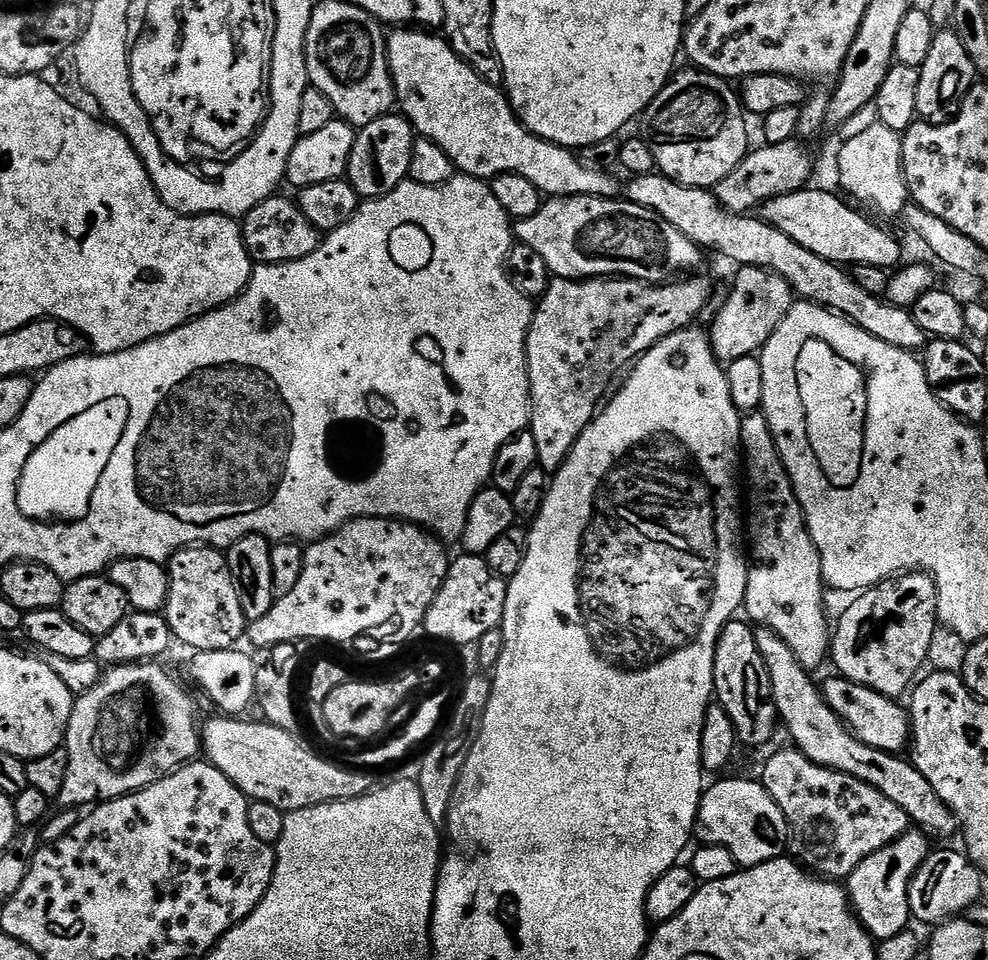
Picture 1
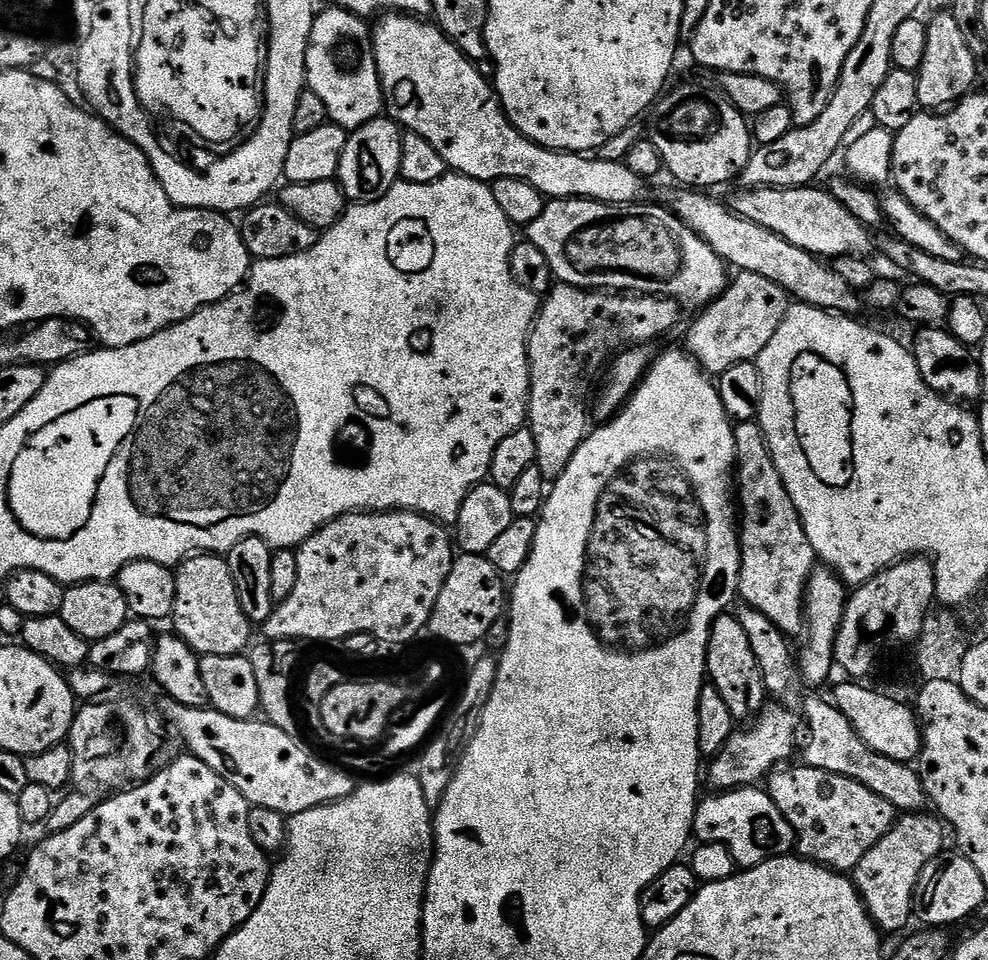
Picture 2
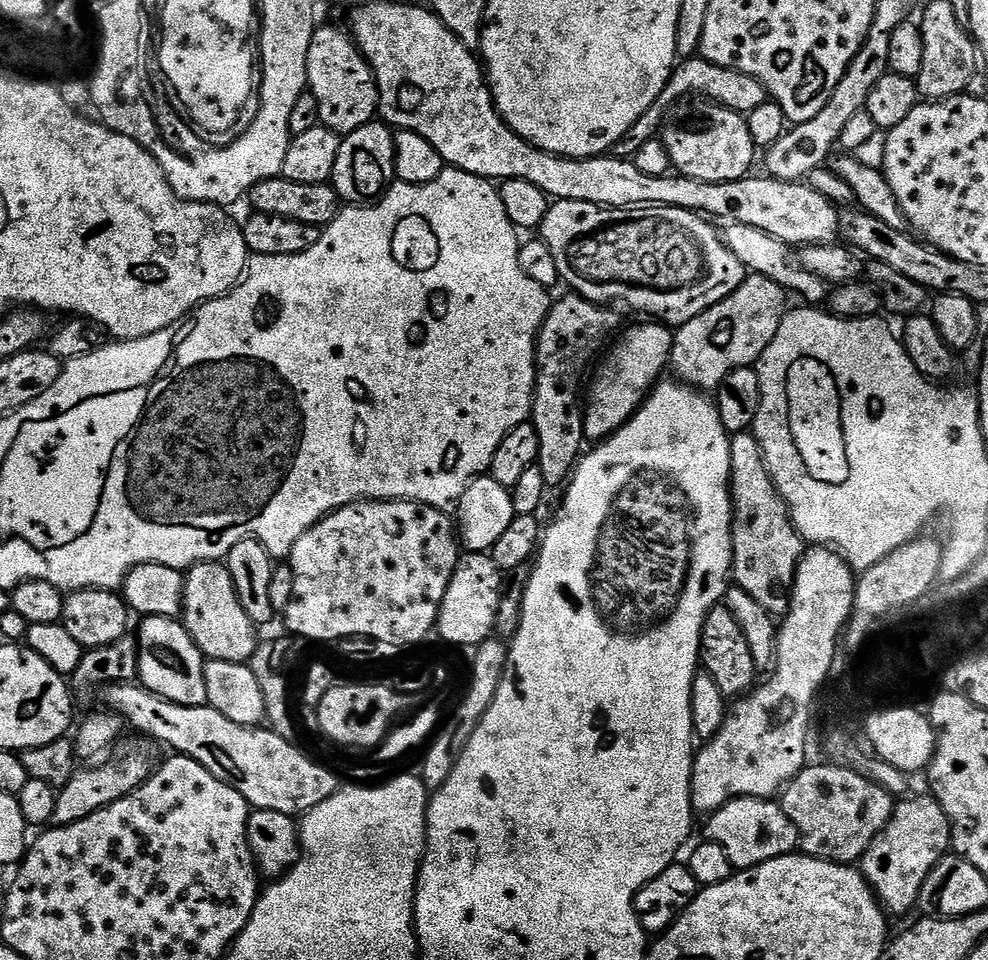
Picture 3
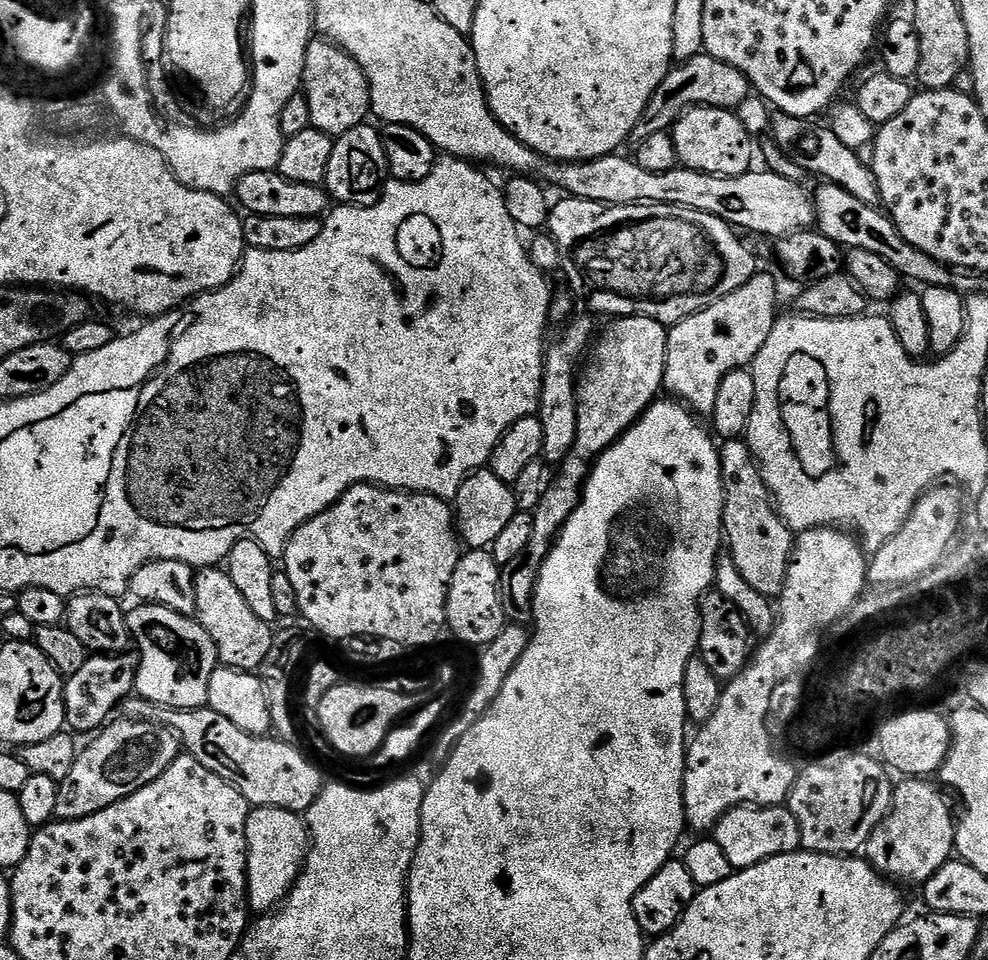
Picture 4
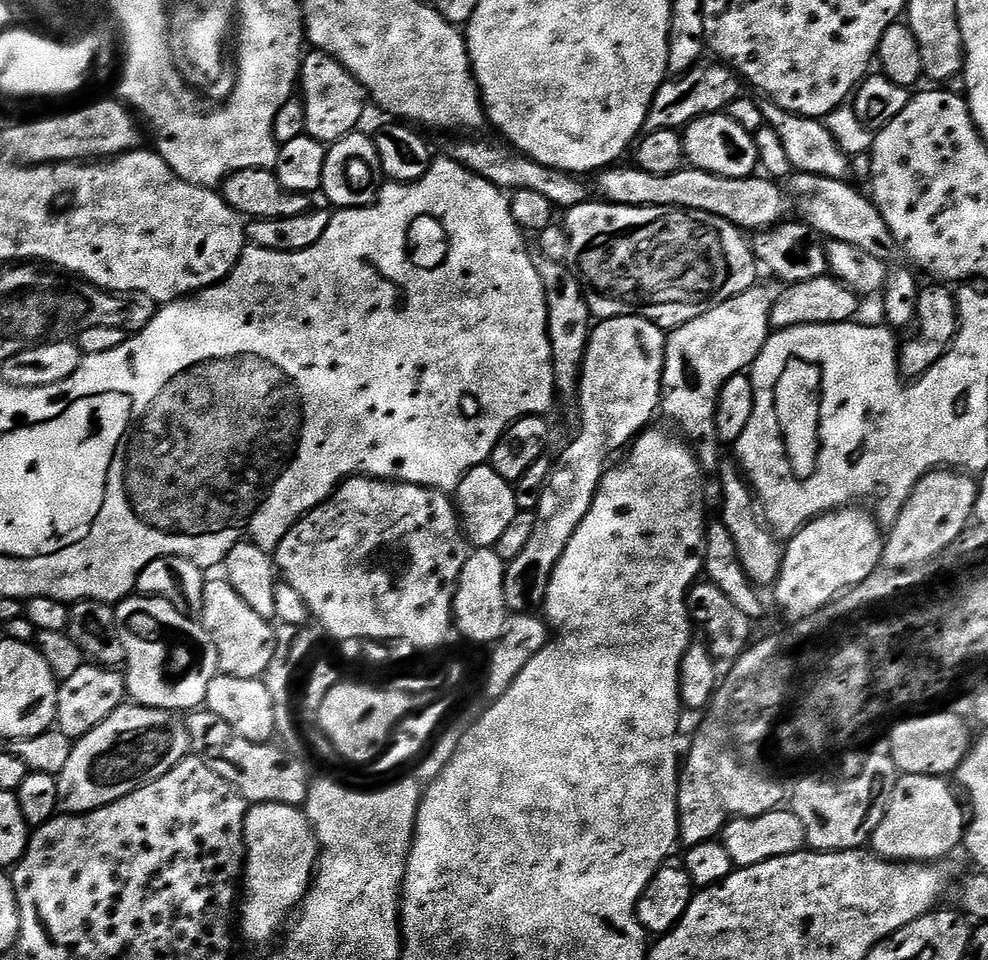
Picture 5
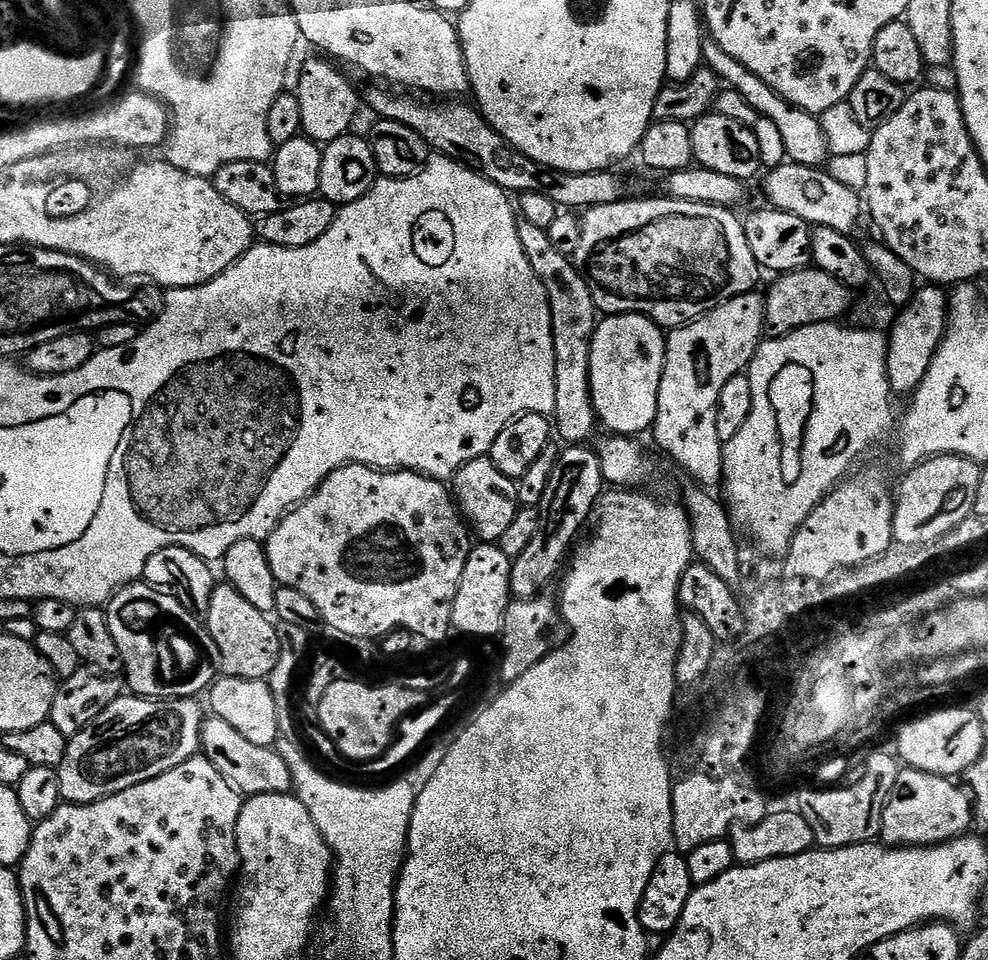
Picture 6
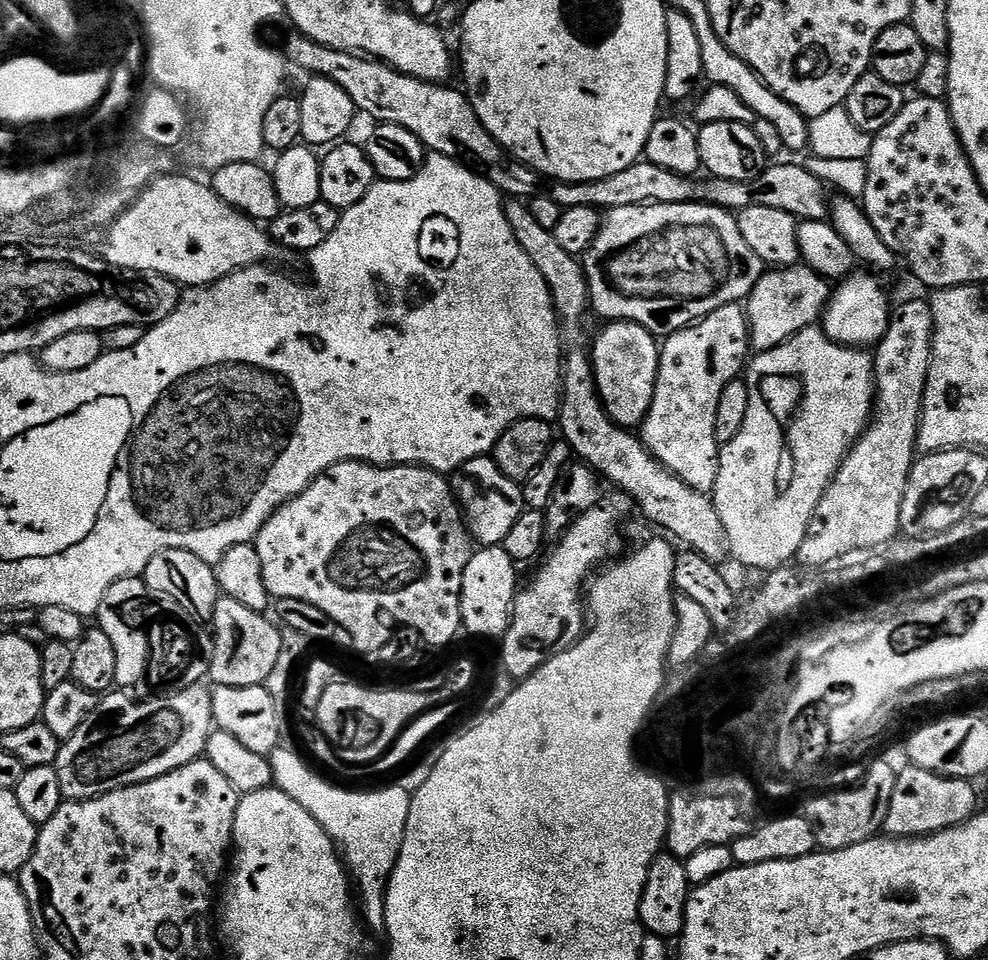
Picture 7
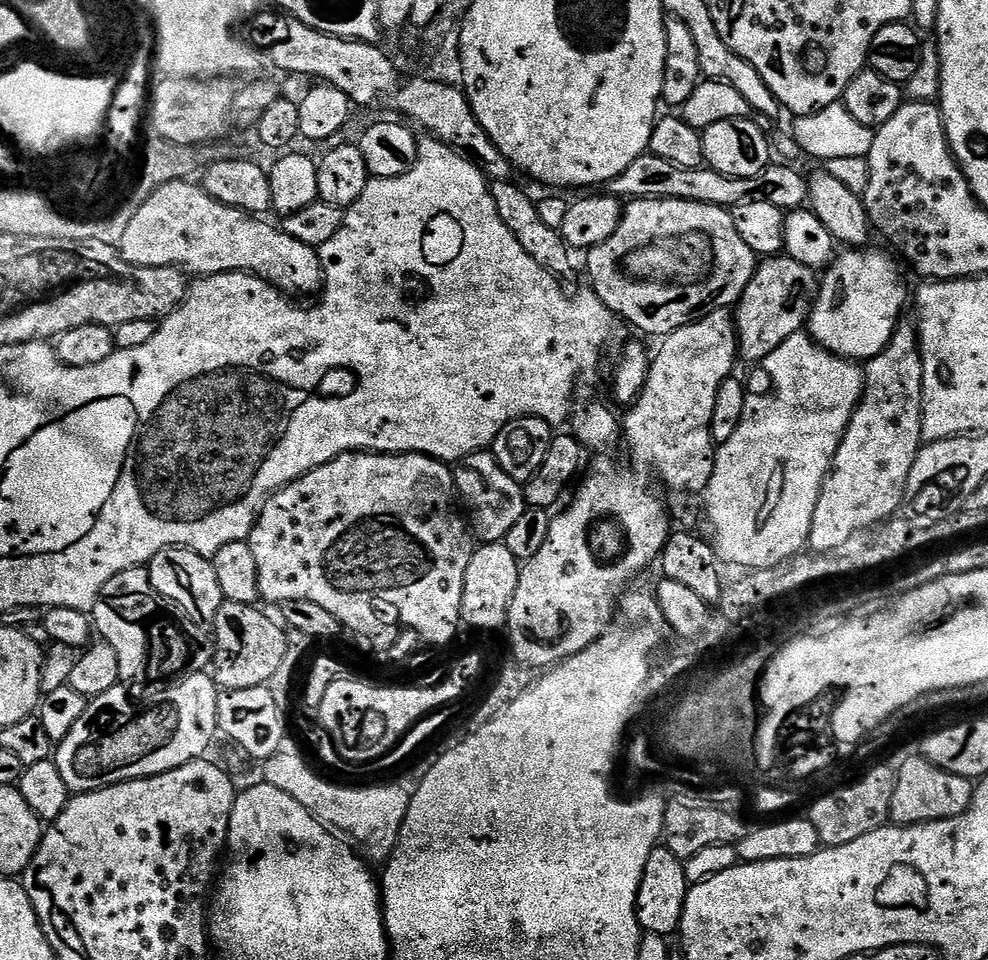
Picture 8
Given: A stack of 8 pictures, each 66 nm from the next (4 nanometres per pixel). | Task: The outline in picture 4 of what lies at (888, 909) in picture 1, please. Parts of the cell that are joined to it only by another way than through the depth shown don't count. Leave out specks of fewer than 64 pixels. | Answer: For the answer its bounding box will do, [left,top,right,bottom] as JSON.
[862,778,956,886]

